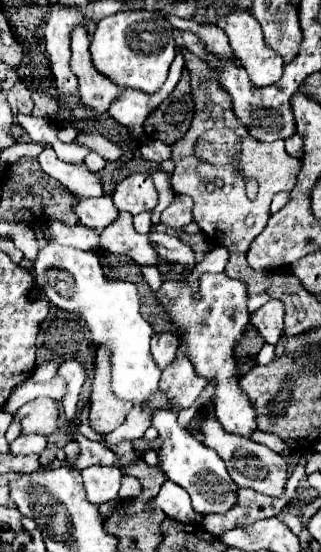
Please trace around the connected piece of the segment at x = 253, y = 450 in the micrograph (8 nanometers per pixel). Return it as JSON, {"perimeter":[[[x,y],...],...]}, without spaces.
{"perimeter":[[[208,416],[200,422],[200,436],[202,436],[202,444],[206,444],[208,448],[216,450],[220,454],[220,458],[226,462],[228,474],[234,478],[234,482],[240,488],[252,488],[256,492],[268,494],[268,496],[282,496],[284,492],[284,484],[288,480],[288,462],[286,458],[280,458],[280,454],[272,452],[270,448],[252,442],[250,438],[238,438],[238,434],[228,434],[220,422],[216,422],[216,418]]]}

